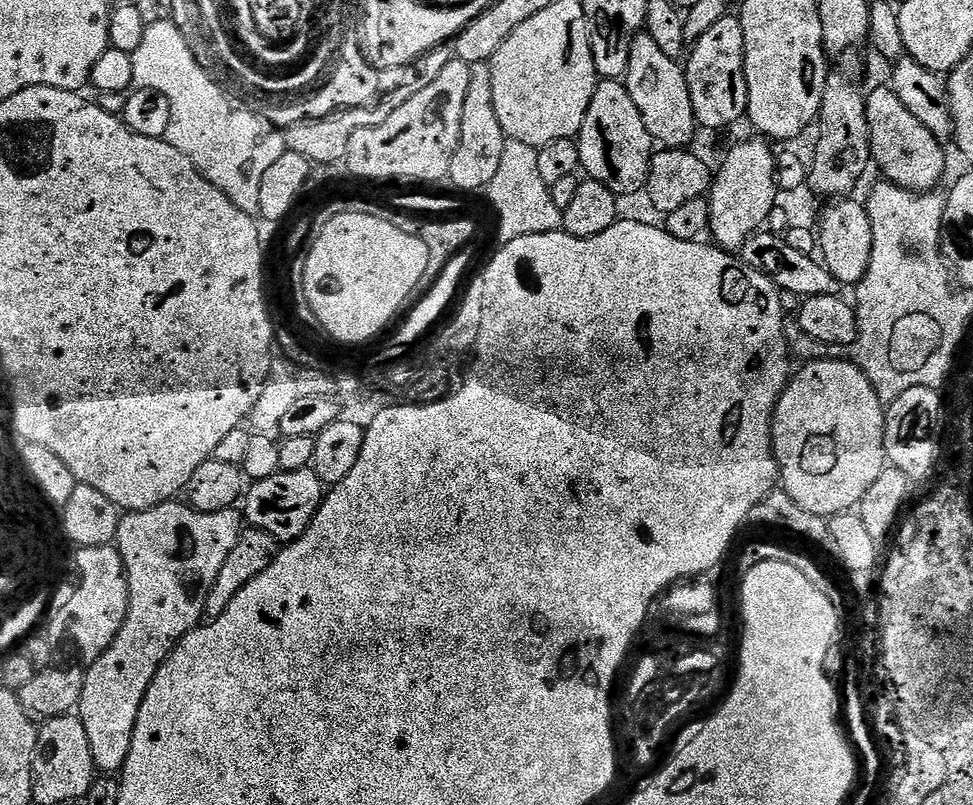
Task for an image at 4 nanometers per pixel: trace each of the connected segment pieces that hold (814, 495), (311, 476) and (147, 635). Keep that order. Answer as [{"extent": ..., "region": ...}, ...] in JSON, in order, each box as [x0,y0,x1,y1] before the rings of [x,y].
[{"extent":[772,360,886,517],"region":[[[848,360],[810,361],[801,372],[799,369],[789,379],[788,387],[780,396],[776,412],[772,415],[772,449],[776,451],[782,491],[790,494],[802,510],[810,510],[810,514],[819,516],[830,517],[853,511],[886,466],[885,405],[861,366]]]},{"extent":[242,466,326,542],"region":[[[311,466],[293,472],[279,472],[270,478],[255,481],[242,500],[242,516],[251,527],[266,530],[281,542],[291,542],[310,526],[324,501],[326,486]]]},{"extent":[78,502,242,774],"region":[[[169,502],[154,506],[150,510],[129,512],[121,515],[114,547],[120,552],[120,557],[124,563],[124,572],[128,575],[128,613],[122,622],[122,630],[118,630],[114,642],[110,642],[110,646],[93,664],[87,665],[84,673],[84,685],[82,686],[82,698],[80,699],[80,707],[78,709],[80,721],[86,726],[86,734],[90,737],[90,754],[94,754],[94,762],[101,773],[116,774],[123,769],[126,762],[126,754],[130,754],[130,742],[134,738],[134,726],[138,722],[138,710],[142,706],[142,698],[146,698],[146,690],[150,690],[150,682],[154,682],[154,674],[158,674],[162,662],[166,662],[166,658],[174,650],[174,646],[187,632],[193,632],[193,630],[199,628],[205,619],[204,607],[206,606],[206,598],[210,594],[214,582],[218,582],[218,574],[222,570],[226,558],[230,558],[230,550],[234,550],[234,542],[238,542],[241,531],[242,516],[236,508],[227,508],[217,512],[197,512],[195,508],[187,503]]]}]

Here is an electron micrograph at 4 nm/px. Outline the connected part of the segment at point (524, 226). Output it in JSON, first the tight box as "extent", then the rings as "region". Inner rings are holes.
{"extent":[486,139,562,244],"region":[[[505,139],[502,163],[498,166],[498,174],[494,174],[494,178],[488,183],[486,195],[496,207],[496,216],[500,219],[501,241],[504,244],[530,234],[555,232],[561,227],[562,210],[554,202],[546,178],[542,178],[542,169],[538,166],[538,151],[526,146],[526,142]]]}

